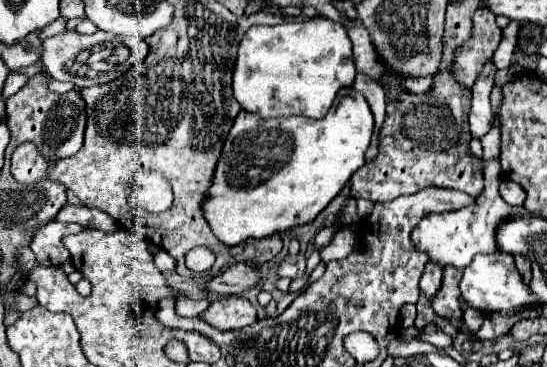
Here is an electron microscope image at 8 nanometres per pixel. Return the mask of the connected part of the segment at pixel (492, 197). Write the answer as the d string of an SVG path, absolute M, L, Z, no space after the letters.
M498 161L486 163L484 193L470 207L450 211L450 213L426 215L410 235L412 243L416 245L416 251L426 253L428 259L432 259L434 263L440 263L442 267L452 265L456 269L464 269L468 263L472 263L476 253L494 253L498 249L496 241L494 241L496 225L500 225L504 219L508 219L510 215L516 215L520 211L522 211L522 215L530 215L530 213L526 213L524 207L512 207L500 197L499 186L501 181L500 163Z

